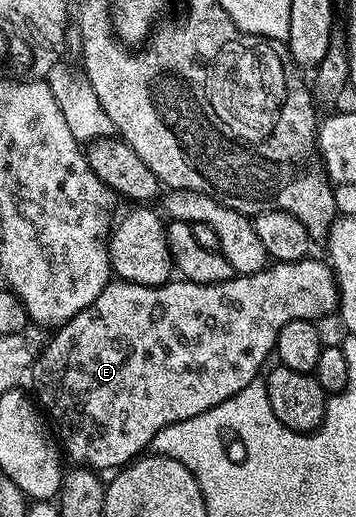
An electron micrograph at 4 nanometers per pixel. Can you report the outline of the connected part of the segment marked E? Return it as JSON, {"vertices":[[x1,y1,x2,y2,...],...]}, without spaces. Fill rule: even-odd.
{"vertices":[[311,260,271,263,259,273,236,275,230,277,225,283,216,285,202,285,182,279,172,279,166,285,138,285,132,281,118,279,108,281,106,287,101,291,101,295,97,295,97,299,93,303,89,303,89,307,85,307,85,311,73,315,73,319,69,319,54,330,55,338,52,341,50,338,44,344,35,364,31,366,29,381,35,384,34,396,37,398,42,412,49,415,50,424,61,442,62,452,68,458,71,456,75,460,72,462,79,467,96,471,118,470,136,460,150,446,153,435,157,435,157,431,178,421,193,419,193,415,201,415,201,411,209,411,213,407,217,407,217,403,237,395,237,391,241,391,241,387,249,387,249,383,256,380,260,376,261,370,268,364,268,362,266,363,267,356,270,358,274,354,277,335,281,331,281,327,285,327,285,323,293,323,297,319,319,323,322,322,322,317,327,317,330,313,332,316,338,310,339,284,335,281,335,272,331,270,331,266,326,260]]}

